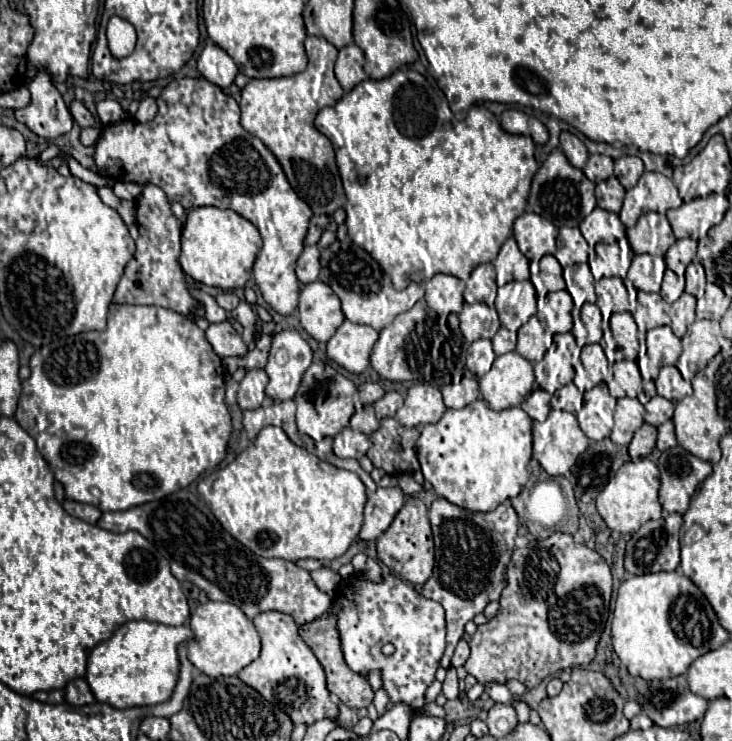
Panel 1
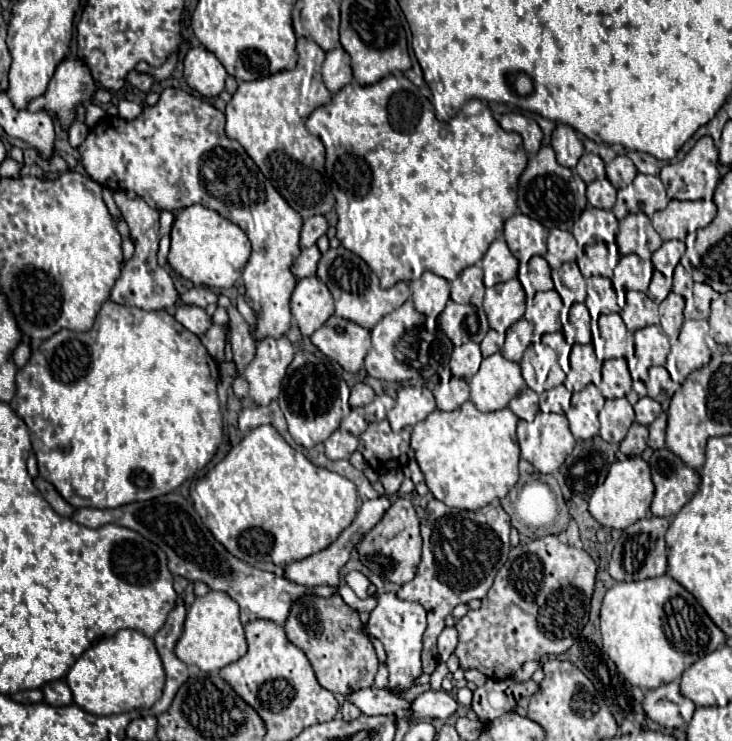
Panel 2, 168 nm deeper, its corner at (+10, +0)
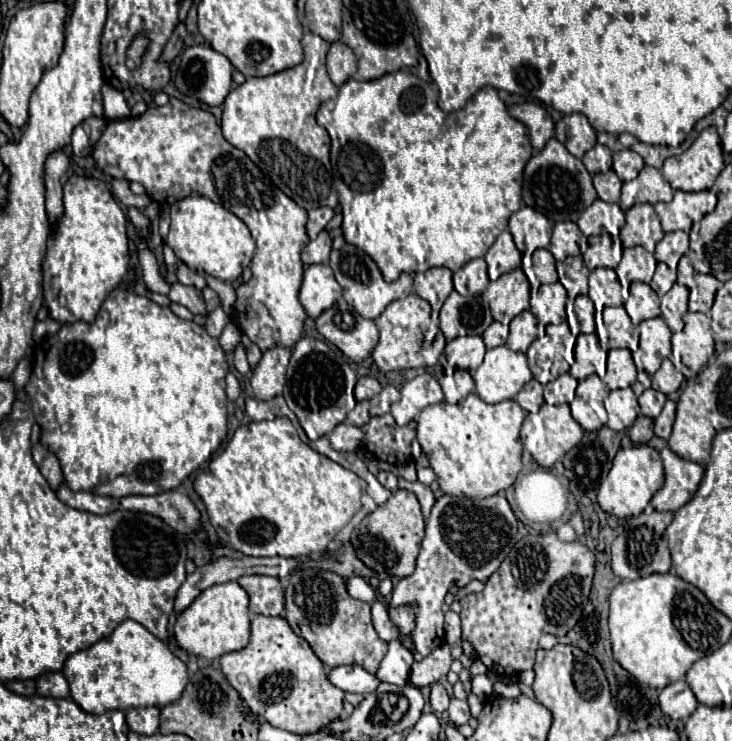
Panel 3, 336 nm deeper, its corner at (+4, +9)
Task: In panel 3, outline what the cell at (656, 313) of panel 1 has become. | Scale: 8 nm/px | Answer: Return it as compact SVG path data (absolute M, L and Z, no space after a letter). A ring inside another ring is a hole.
M631 283L629 299L625 301L625 309L633 321L633 325L639 325L645 319L659 317L659 295L647 285L647 283Z

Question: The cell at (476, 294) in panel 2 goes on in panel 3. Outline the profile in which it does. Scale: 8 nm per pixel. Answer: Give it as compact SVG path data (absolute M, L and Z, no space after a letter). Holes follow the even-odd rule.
M484 258L473 259L465 267L461 267L455 275L455 289L463 295L476 295L471 297L481 297L485 287L489 285L487 277L487 265Z

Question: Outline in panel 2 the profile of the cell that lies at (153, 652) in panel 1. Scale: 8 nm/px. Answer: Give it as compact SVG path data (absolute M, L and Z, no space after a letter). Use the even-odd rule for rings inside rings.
M119 630L115 636L93 644L67 674L75 704L97 716L111 716L135 708L151 708L163 692L165 670L151 638L139 630Z

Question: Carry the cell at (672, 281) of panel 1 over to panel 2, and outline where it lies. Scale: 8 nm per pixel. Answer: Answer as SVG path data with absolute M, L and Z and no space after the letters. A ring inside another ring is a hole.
M655 270L653 278L651 278L651 286L647 290L649 298L653 298L659 304L659 302L663 302L667 298L669 292L671 292L671 280L667 280L659 270Z

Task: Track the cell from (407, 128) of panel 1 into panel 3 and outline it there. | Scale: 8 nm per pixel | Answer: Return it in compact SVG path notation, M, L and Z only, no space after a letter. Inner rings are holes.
M387 73L373 81L359 81L349 79L345 85L339 87L339 95L331 101L325 101L317 111L317 123L327 129L331 137L331 165L335 165L335 171L339 173L343 183L335 183L339 191L339 203L341 203L342 225L345 241L363 249L381 269L385 281L395 281L401 273L419 273L427 271L431 267L447 267L451 271L461 269L467 261L483 257L487 249L493 245L495 237L505 231L507 221L511 213L515 213L521 207L521 183L523 183L523 167L531 157L531 143L527 135L527 127L513 119L507 113L505 103L499 99L497 89L483 87L479 93L475 93L473 99L467 101L467 105L455 113L445 113L437 105L437 93L431 89L429 83L415 77L413 73Z

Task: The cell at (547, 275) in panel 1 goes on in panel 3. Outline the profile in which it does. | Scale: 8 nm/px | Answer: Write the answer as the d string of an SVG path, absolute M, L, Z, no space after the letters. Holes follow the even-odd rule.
M537 249L533 253L533 267L535 275L541 283L555 283L557 281L557 271L555 271L555 259L547 249Z

